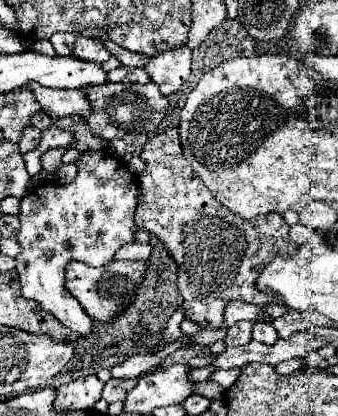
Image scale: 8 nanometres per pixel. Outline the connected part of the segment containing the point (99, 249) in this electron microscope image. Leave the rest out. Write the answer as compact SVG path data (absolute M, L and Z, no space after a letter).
M86 151L76 165L78 175L72 183L40 183L22 199L18 215L22 223L18 231L22 253L16 257L16 271L24 297L38 301L64 327L88 339L96 333L96 321L66 291L65 264L77 260L93 267L104 266L122 245L134 241L138 179L120 159L104 151Z

